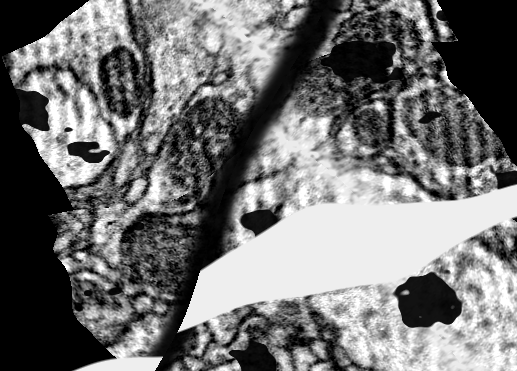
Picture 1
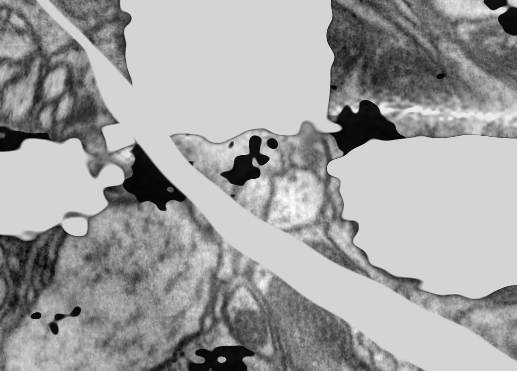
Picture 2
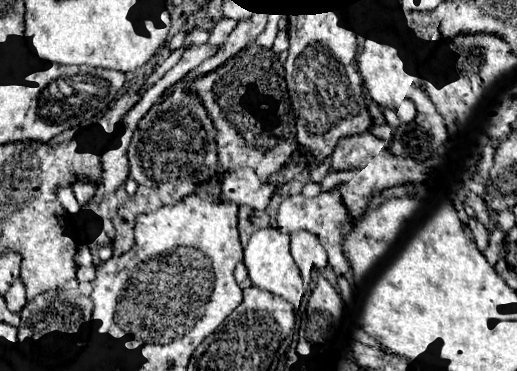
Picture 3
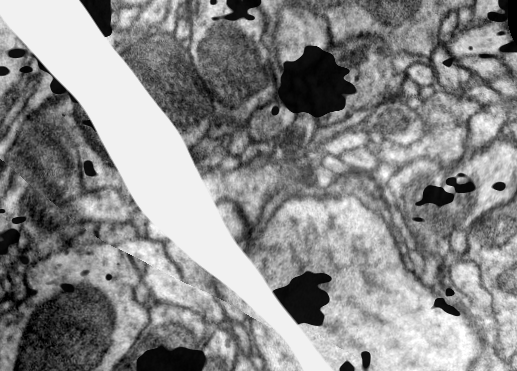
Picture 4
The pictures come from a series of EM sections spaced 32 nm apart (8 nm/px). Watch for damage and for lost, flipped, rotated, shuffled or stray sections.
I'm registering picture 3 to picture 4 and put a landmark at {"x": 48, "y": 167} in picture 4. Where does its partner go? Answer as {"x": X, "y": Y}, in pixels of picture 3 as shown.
{"x": 183, "y": 140}

